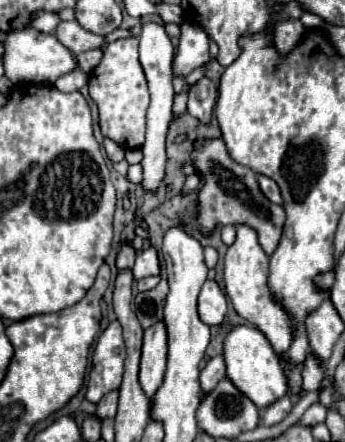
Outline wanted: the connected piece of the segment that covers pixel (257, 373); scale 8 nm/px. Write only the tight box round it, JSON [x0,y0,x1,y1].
[223,324,289,410]

